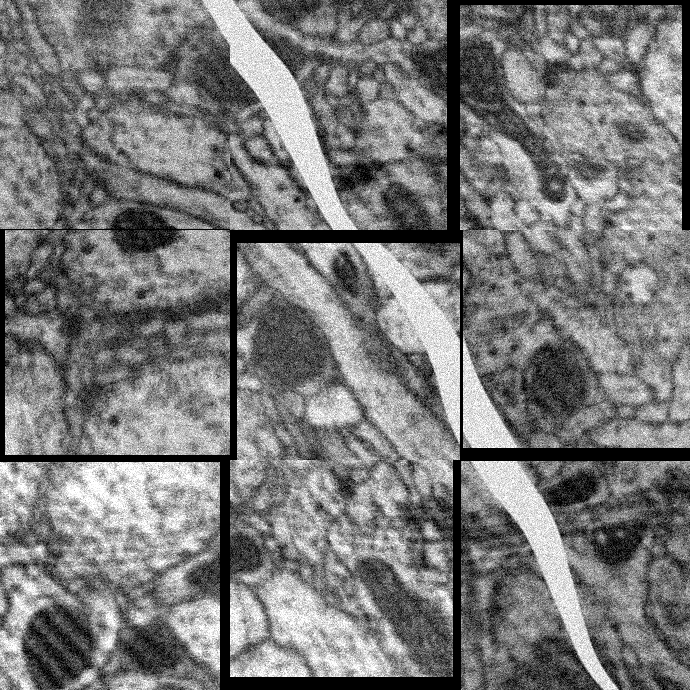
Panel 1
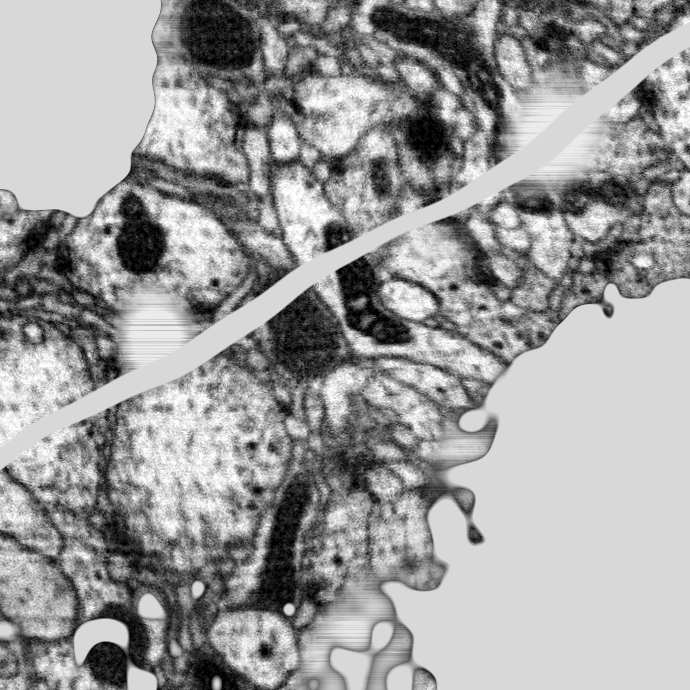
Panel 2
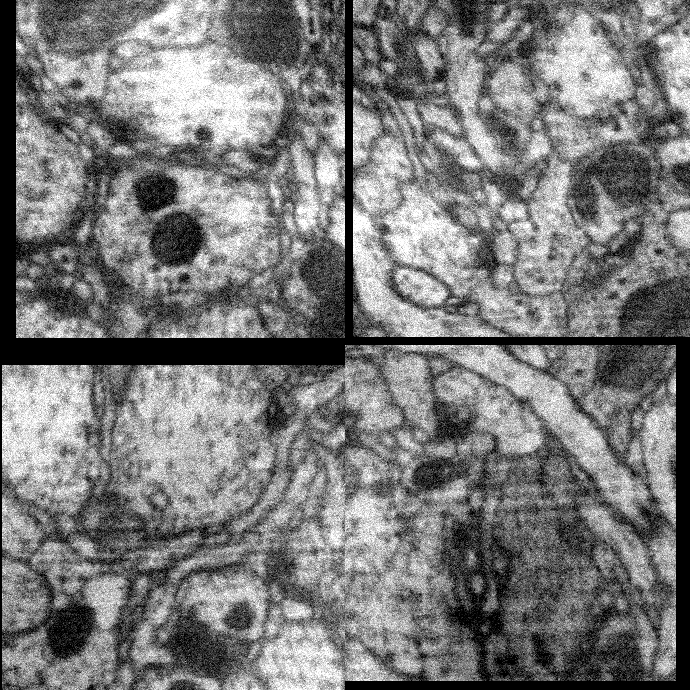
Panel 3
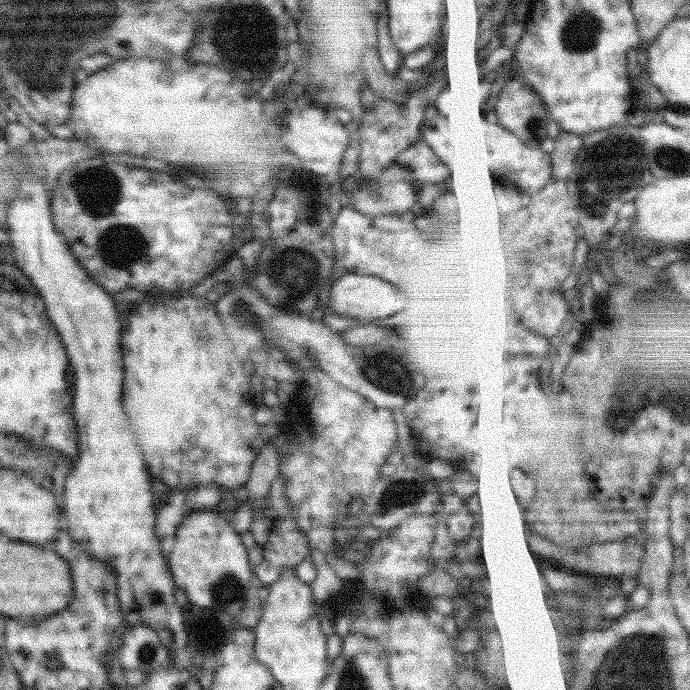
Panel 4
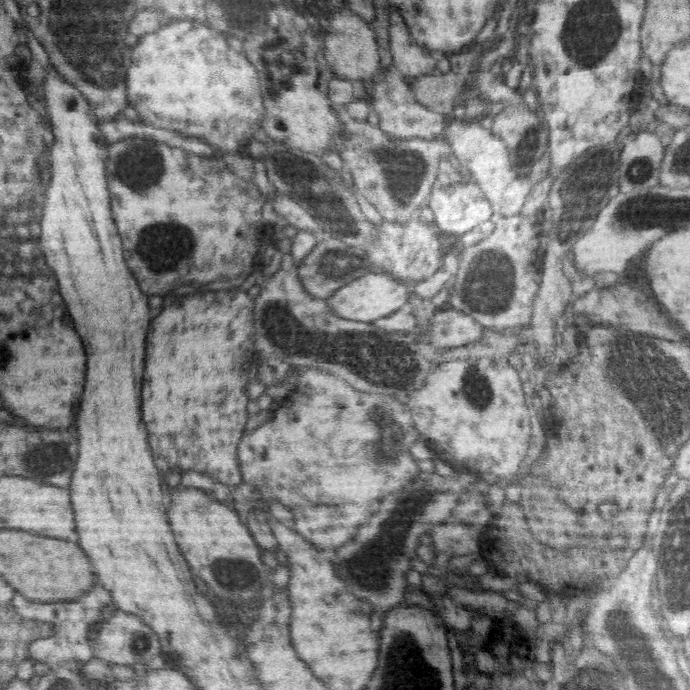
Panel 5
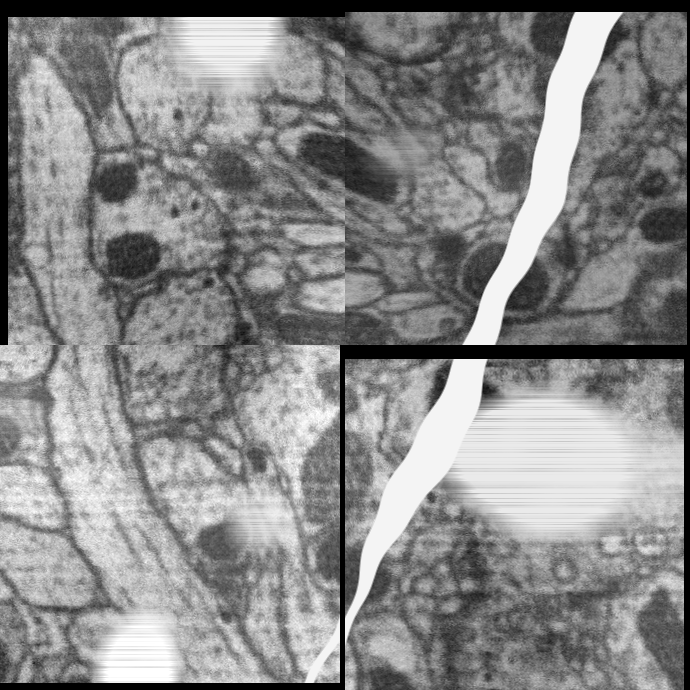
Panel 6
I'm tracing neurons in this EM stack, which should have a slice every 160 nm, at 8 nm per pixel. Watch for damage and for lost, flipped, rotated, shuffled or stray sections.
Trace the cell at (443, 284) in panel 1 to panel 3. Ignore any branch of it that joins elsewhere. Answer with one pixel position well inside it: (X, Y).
(422, 287)

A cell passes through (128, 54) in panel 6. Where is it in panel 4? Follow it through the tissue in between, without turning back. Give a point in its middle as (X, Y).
(149, 109)

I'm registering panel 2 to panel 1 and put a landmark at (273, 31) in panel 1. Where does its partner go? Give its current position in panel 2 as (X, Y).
(236, 12)

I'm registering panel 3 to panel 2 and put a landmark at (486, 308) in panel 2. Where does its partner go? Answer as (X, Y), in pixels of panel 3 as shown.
(501, 299)

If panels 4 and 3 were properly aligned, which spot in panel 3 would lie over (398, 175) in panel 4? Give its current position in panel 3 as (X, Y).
(412, 158)

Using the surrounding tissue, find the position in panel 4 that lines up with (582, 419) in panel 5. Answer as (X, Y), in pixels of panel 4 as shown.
(607, 403)

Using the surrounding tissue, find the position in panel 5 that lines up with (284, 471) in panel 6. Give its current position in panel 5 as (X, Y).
(288, 498)

